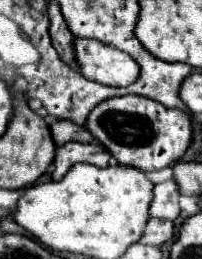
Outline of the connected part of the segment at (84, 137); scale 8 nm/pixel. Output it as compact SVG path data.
M58 121L50 127L52 137L56 141L56 145L64 145L68 141L78 141L78 143L92 143L94 137L80 125L76 123L68 123L68 121Z

